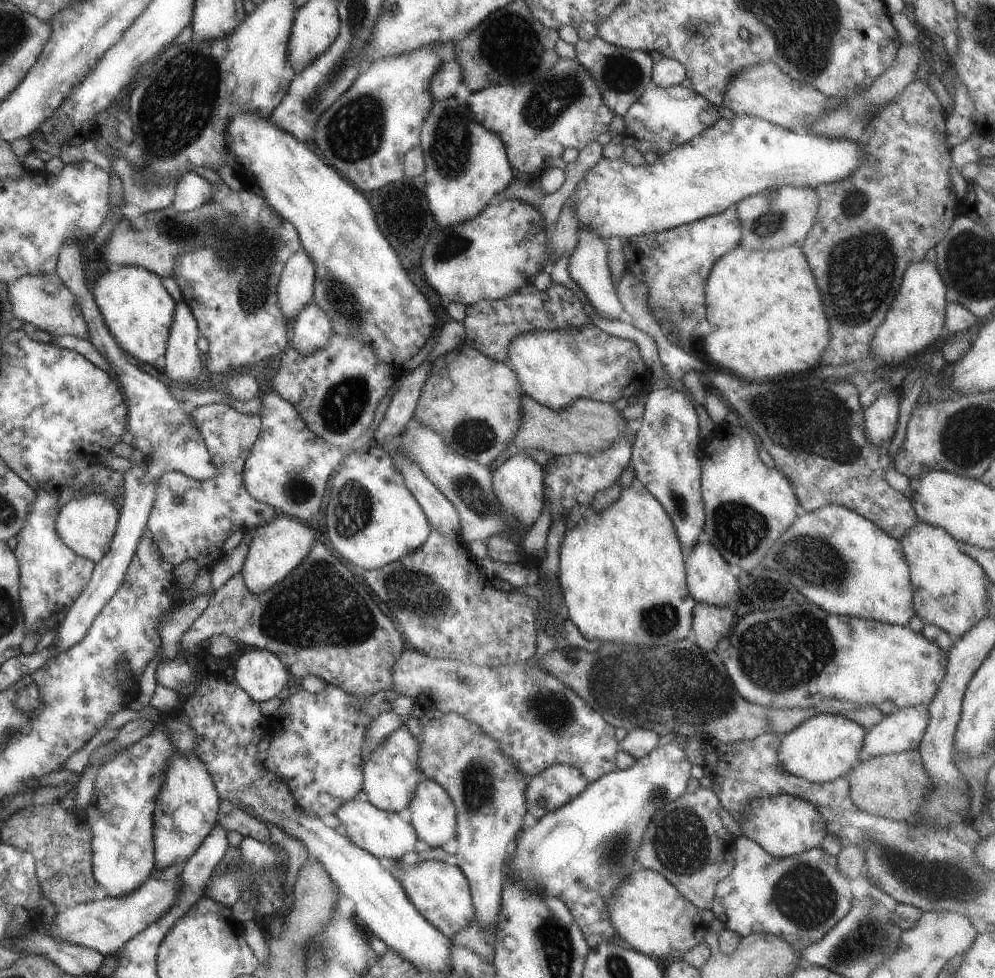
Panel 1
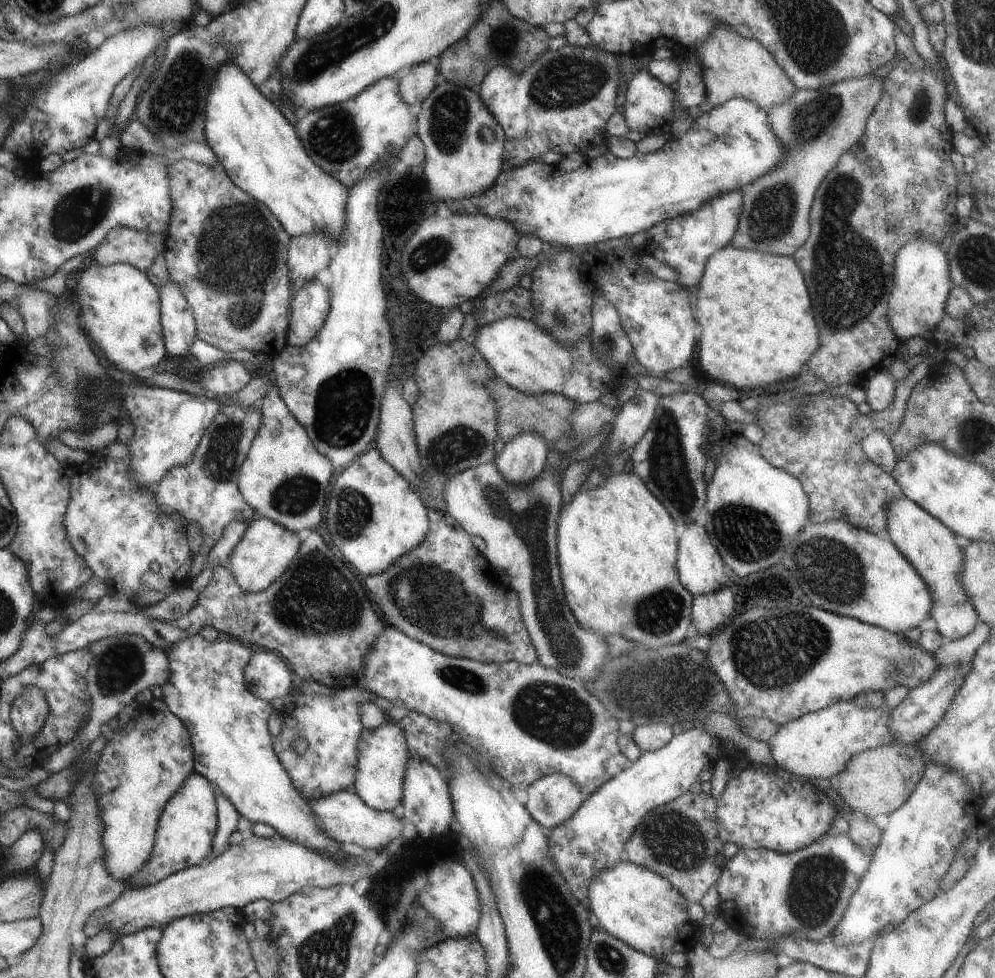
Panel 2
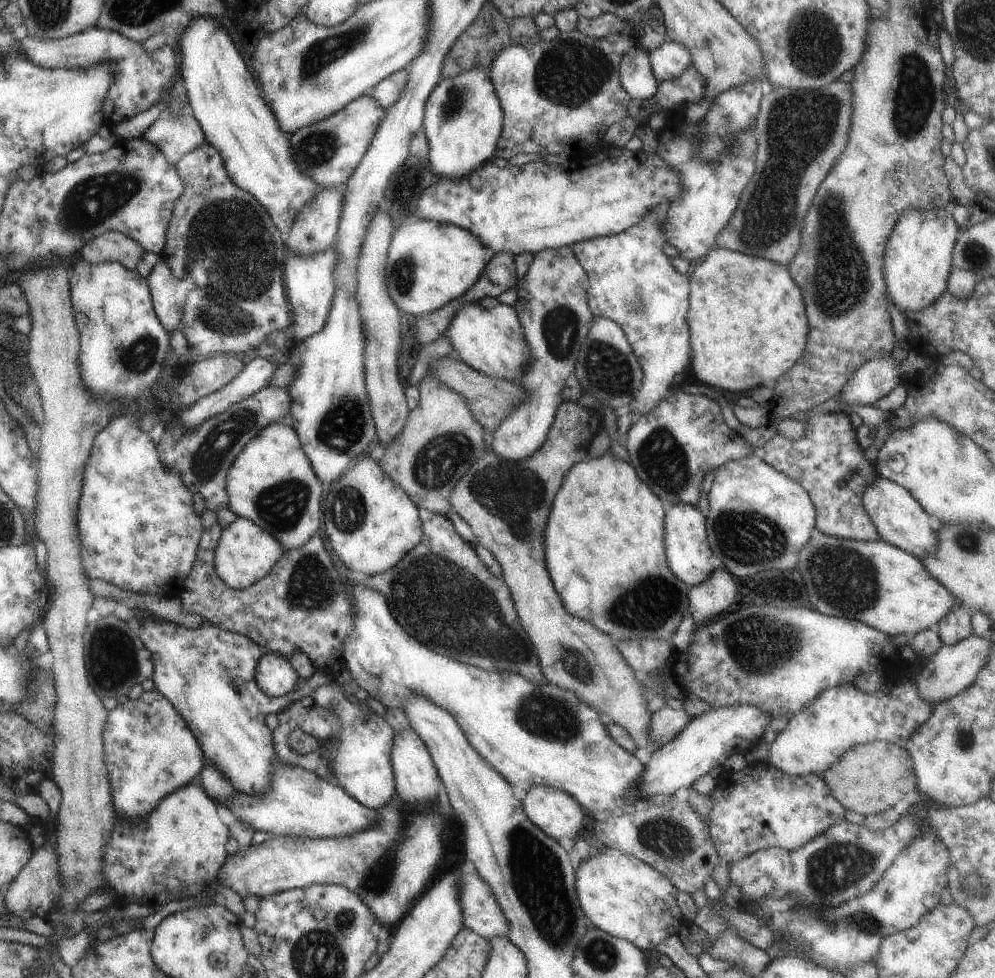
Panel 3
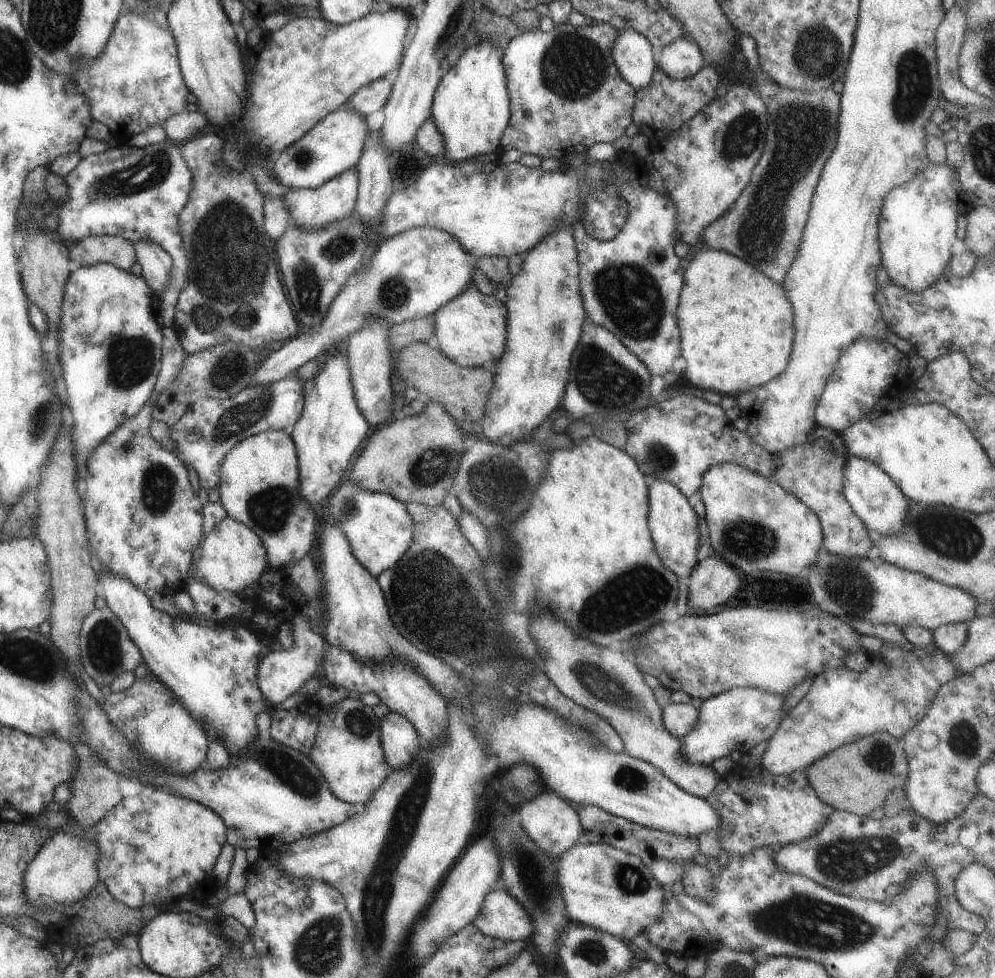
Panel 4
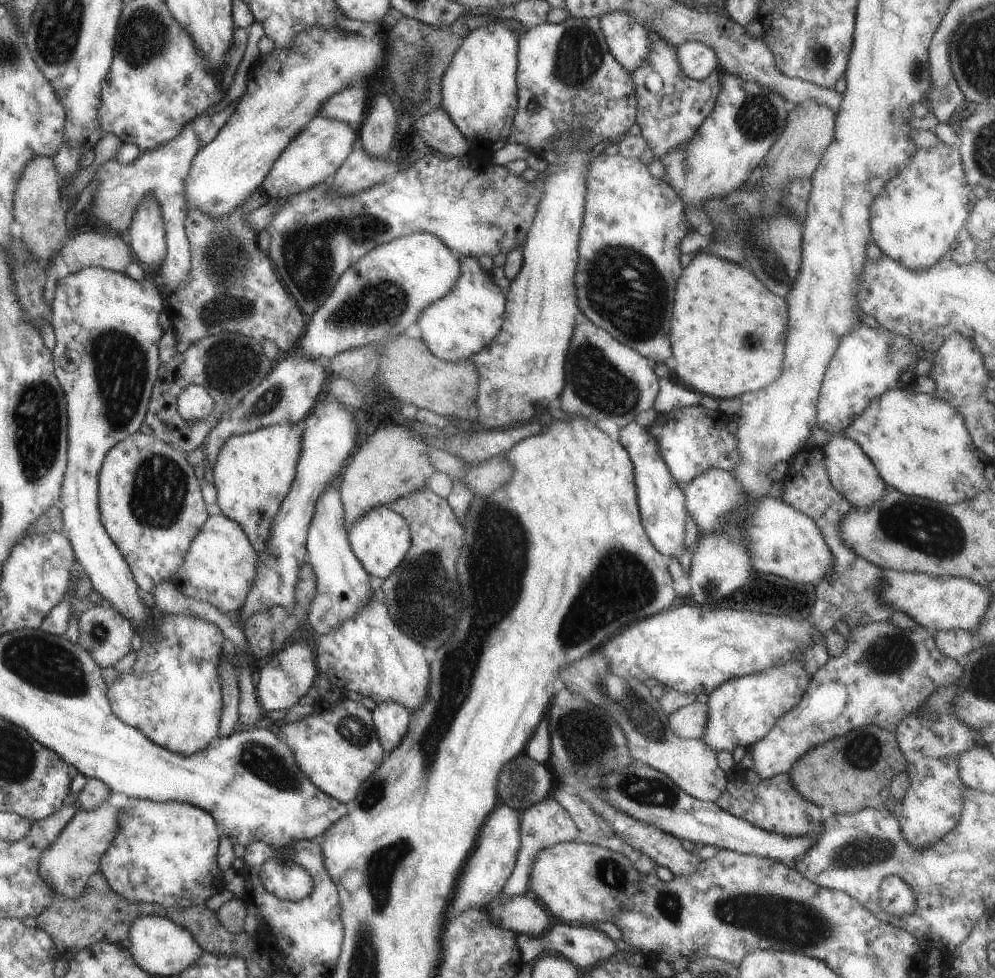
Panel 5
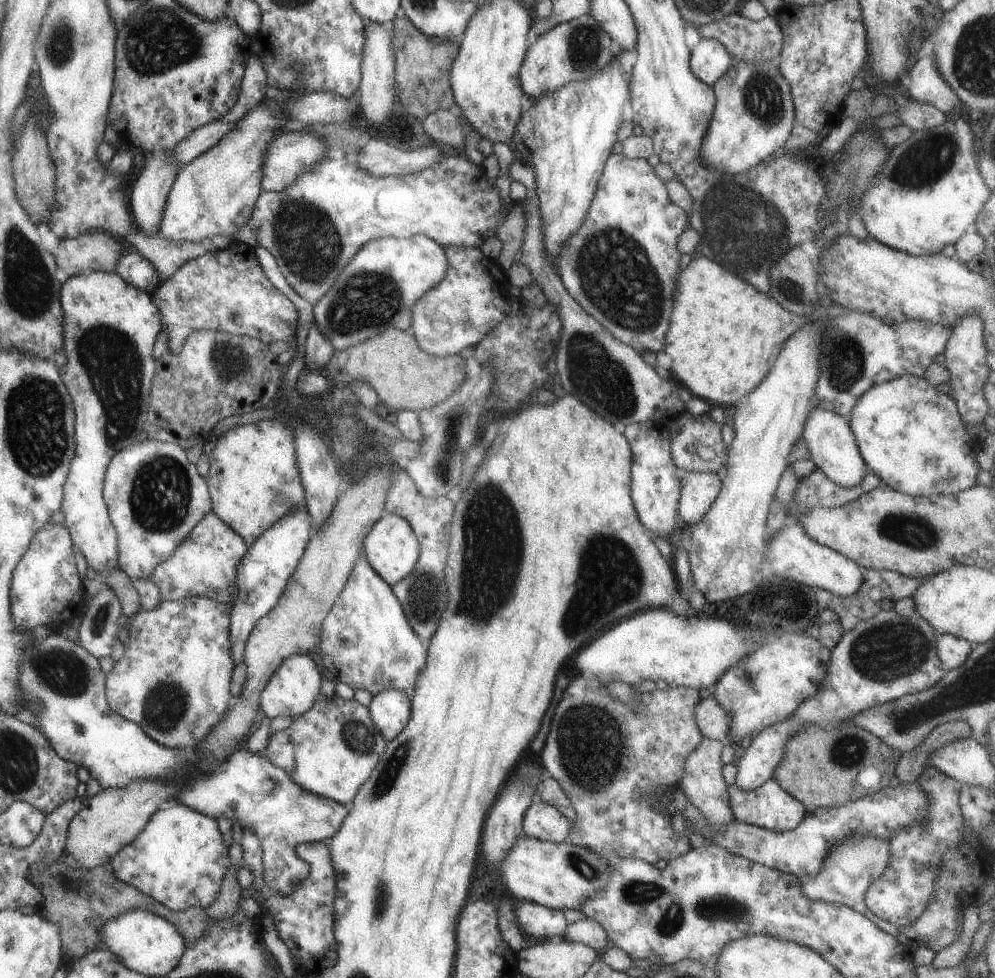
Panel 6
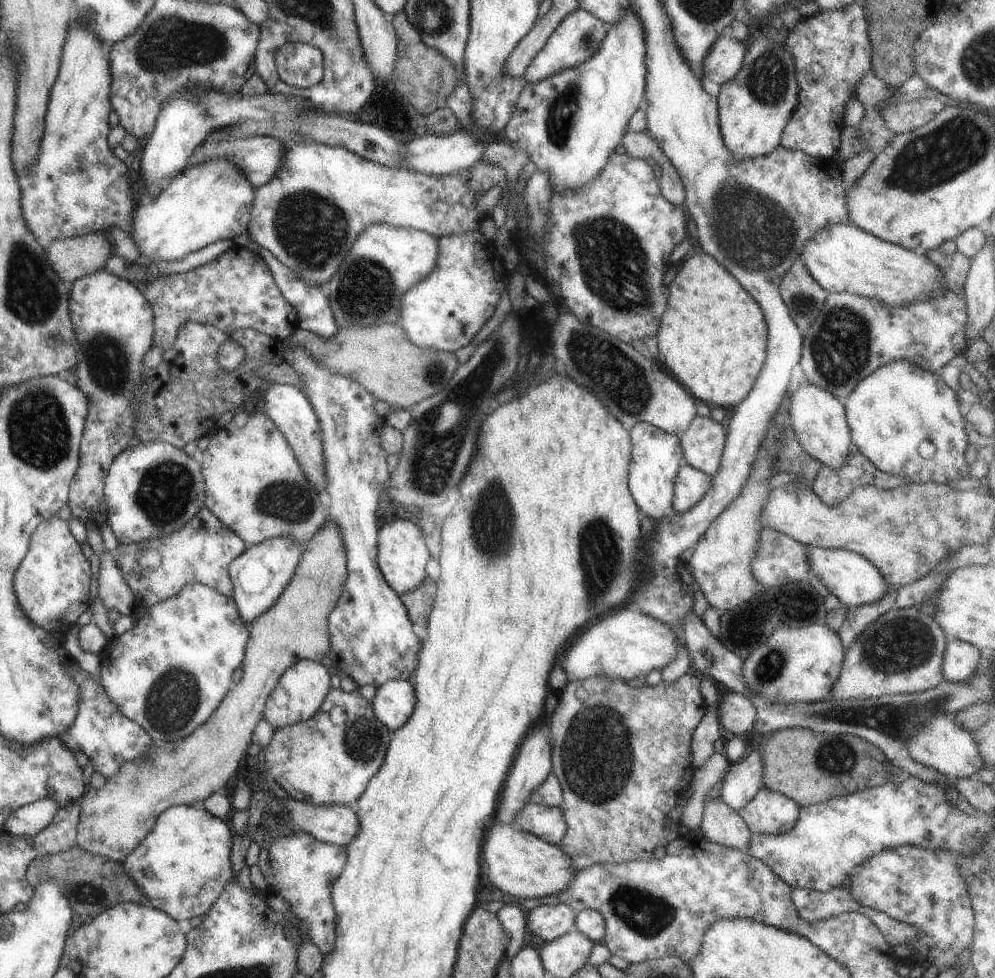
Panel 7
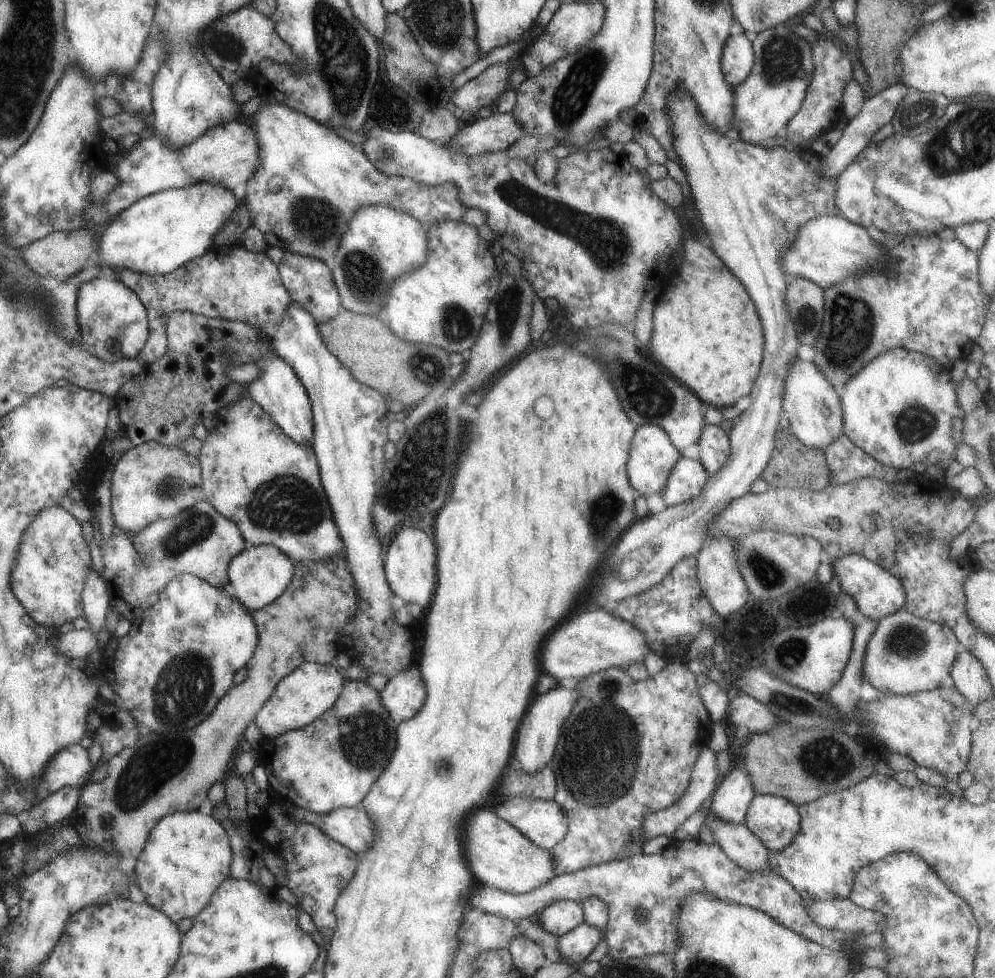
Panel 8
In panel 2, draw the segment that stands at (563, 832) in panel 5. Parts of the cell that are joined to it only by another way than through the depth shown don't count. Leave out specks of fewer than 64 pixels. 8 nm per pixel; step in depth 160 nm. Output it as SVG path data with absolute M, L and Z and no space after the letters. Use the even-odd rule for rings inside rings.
M557 773L534 780L526 786L526 793L524 807L528 815L548 829L568 819L585 799L572 778Z

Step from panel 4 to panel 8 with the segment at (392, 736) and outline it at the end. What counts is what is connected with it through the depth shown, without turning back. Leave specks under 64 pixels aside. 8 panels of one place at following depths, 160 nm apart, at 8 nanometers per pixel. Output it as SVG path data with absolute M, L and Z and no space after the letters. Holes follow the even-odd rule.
M408 670L388 679L378 693L379 702L396 723L411 718L422 707L425 696L423 681L411 676Z

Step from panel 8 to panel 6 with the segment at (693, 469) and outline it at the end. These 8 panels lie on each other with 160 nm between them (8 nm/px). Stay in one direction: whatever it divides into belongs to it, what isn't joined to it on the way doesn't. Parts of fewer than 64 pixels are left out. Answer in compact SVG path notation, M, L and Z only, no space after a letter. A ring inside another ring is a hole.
M684 473L680 478L680 495L677 503L677 514L681 518L681 525L695 526L707 512L710 504L720 491L721 478L715 473Z

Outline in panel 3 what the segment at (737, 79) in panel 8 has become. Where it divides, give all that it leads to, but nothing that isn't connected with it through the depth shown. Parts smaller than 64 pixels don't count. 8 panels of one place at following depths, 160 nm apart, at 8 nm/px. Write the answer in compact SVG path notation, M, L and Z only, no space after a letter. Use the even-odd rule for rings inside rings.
M665 41L648 54L650 69L658 83L677 78L690 64L690 56L682 44Z

